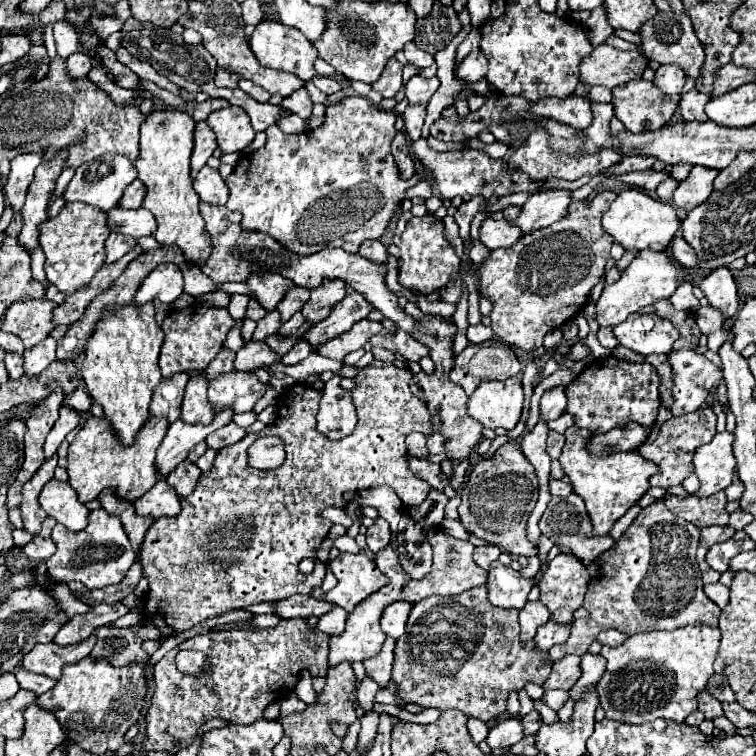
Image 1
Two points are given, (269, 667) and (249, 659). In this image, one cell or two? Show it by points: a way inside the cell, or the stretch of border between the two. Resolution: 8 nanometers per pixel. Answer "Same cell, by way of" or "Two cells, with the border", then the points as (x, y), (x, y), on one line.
Same cell, by way of (272, 662)

